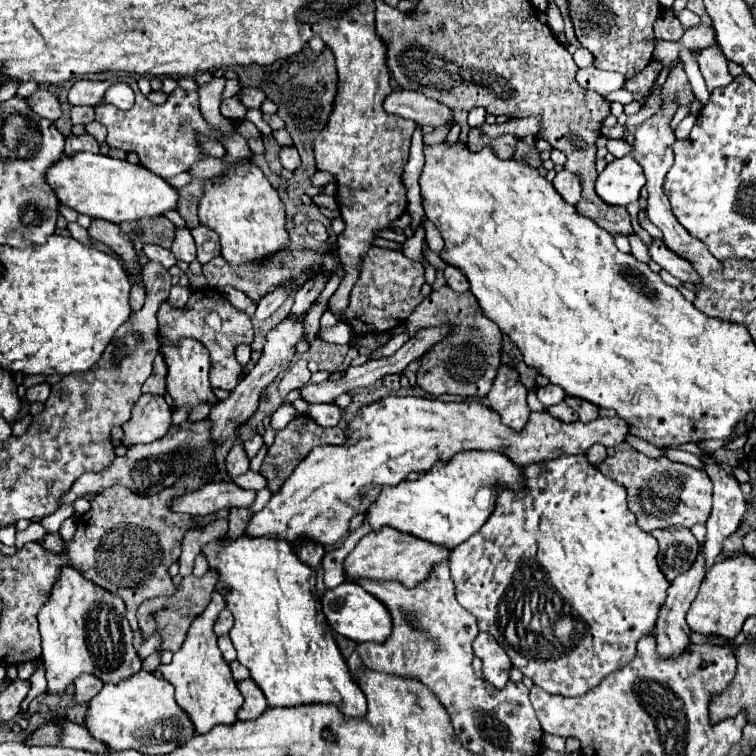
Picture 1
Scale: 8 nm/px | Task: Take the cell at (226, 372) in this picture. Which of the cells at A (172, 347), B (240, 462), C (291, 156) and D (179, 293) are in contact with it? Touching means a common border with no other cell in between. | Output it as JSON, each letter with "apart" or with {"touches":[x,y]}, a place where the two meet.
{"A":{"touches":[202,344]},"B":"apart","C":"apart","D":{"touches":[179,306]}}

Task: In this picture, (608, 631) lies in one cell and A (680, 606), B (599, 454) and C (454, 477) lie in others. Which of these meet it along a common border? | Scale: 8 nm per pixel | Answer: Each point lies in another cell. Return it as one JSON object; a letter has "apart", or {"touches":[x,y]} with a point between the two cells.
{"A":{"touches":[662,605]},"B":{"touches":[590,461]},"C":{"touches":[494,506]}}

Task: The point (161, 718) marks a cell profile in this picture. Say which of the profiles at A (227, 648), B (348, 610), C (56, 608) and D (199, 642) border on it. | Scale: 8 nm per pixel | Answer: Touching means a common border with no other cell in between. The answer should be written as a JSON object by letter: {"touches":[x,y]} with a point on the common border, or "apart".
{"A":"apart","B":"apart","C":{"touches":[121,680]},"D":{"touches":[178,704]}}

